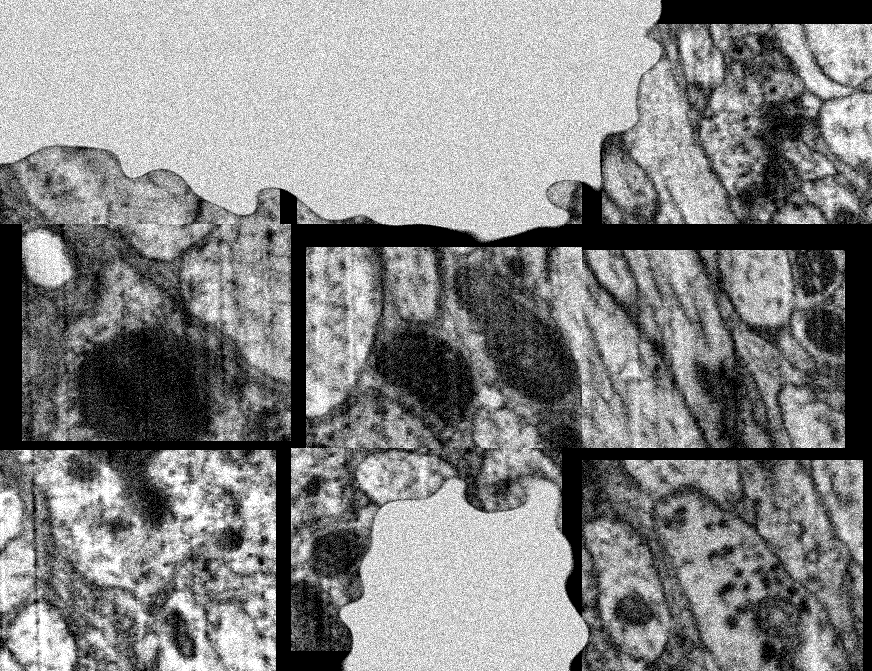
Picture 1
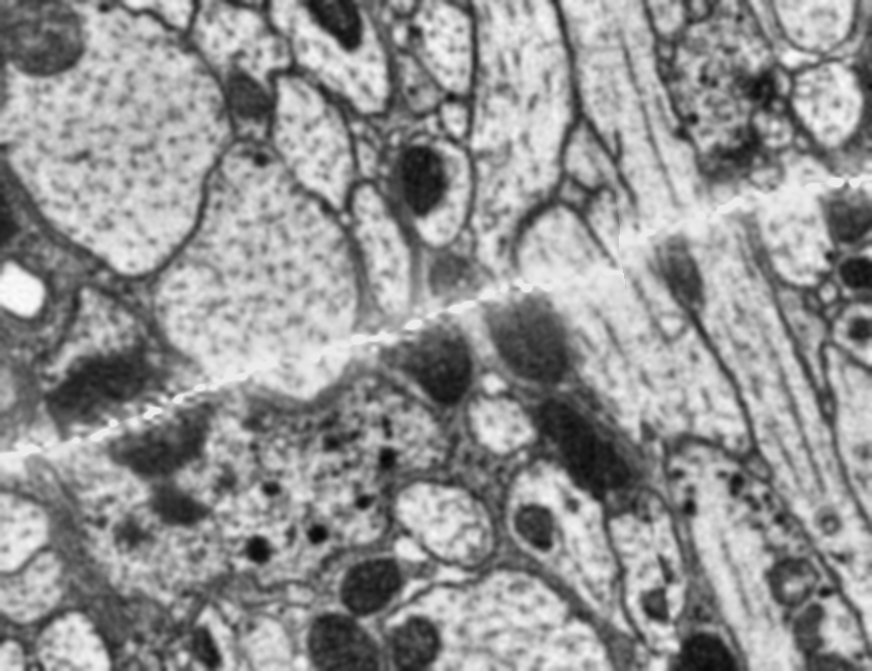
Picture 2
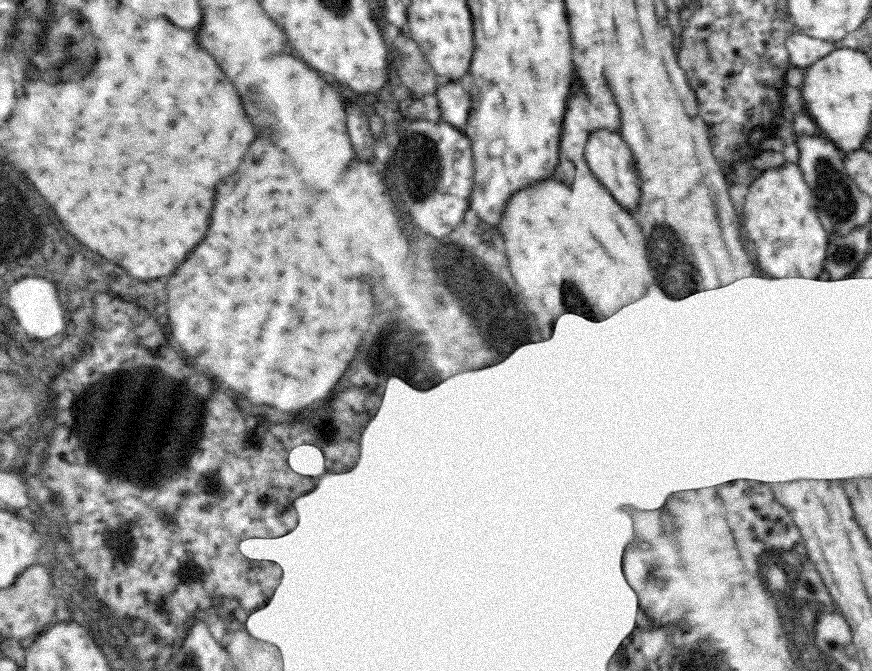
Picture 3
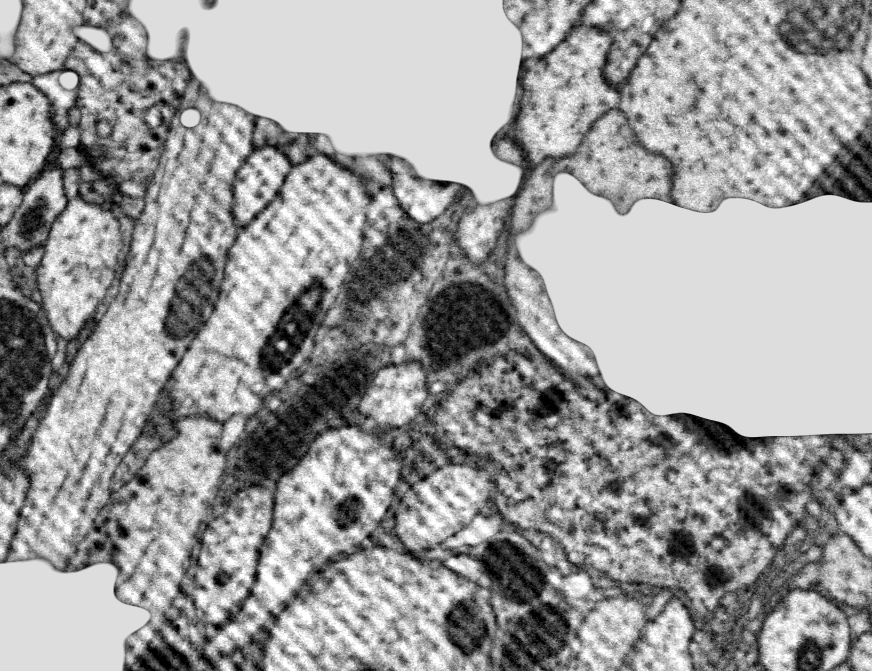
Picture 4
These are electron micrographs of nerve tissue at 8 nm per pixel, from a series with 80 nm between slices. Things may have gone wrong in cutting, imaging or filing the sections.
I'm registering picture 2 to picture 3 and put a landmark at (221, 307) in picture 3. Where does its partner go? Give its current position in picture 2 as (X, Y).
(208, 298)

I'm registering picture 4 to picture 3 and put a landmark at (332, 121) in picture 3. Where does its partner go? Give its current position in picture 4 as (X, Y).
(529, 109)

